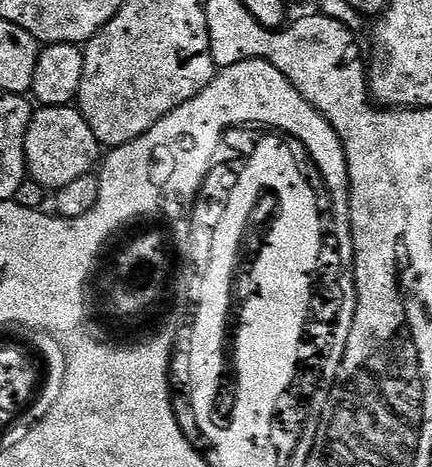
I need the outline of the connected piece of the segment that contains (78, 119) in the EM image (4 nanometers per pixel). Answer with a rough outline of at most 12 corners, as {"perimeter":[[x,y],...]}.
{"perimeter":[[76,107],[34,111],[28,179],[56,190],[90,175],[99,145]]}

